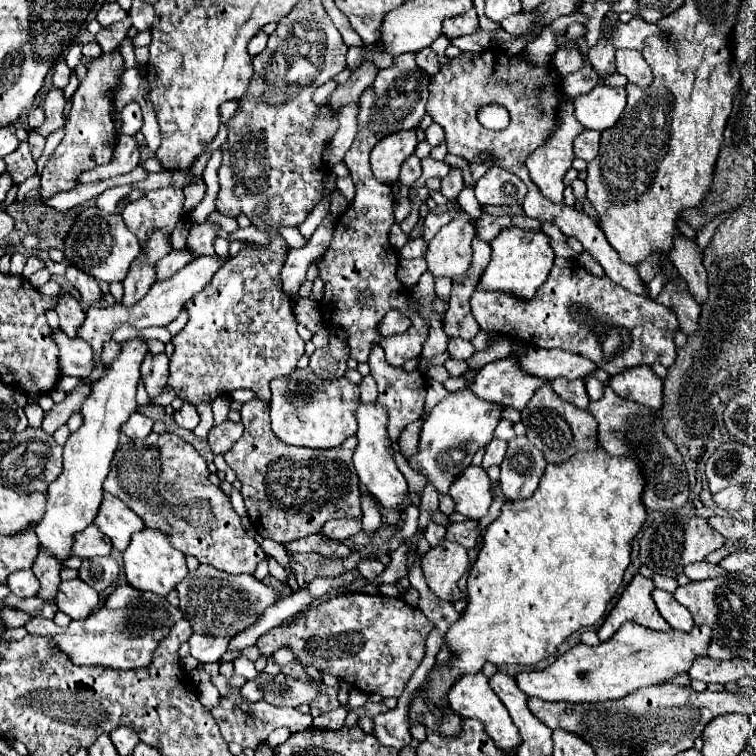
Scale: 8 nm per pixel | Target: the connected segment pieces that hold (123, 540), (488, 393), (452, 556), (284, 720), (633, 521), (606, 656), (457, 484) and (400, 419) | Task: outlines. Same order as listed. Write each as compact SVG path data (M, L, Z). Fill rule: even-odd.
M103 492L101 510L97 512L97 522L93 522L105 536L111 538L113 548L123 552L129 546L131 534L137 530L143 530L143 520L127 508L119 498L113 498L113 494Z
M511 354L505 360L483 366L471 382L471 392L477 398L493 402L497 406L523 410L525 404L531 400L533 392L541 384L545 384L545 380L523 374L517 360L519 354Z
M441 540L423 556L421 570L433 594L443 600L457 602L463 598L459 590L459 578L469 568L469 562L467 550L461 544Z
M233 690L227 698L221 698L219 708L211 710L215 722L219 724L219 730L223 734L225 742L237 742L243 748L257 748L261 742L267 740L267 736L275 730L275 728L289 728L291 732L301 732L311 728L311 714L301 714L297 708L279 708L273 704L265 704L265 702L245 702L239 694L239 690Z
M597 440L597 450L581 450L581 454L575 454L571 460L565 460L561 464L547 464L539 488L535 490L535 494L527 500L521 502L505 502L501 508L501 514L497 516L495 522L489 524L489 528L485 530L483 538L481 538L481 550L477 560L471 566L469 578L467 578L467 596L469 596L469 606L465 610L465 614L449 628L449 632L445 634L445 642L449 644L451 652L457 654L457 660L453 662L451 670L449 666L441 666L439 670L431 670L427 680L423 682L421 690L427 688L427 696L429 700L437 706L443 708L447 706L447 692L451 688L451 684L461 676L461 674L475 674L483 668L485 662L493 662L495 666L499 664L525 664L525 666L533 666L537 664L541 658L545 658L547 654L553 654L555 648L567 638L571 636L575 630L583 628L583 626L593 626L605 612L609 600L613 598L613 594L617 592L621 580L623 580L623 572L629 566L629 556L631 556L631 540L637 536L639 528L643 526L647 512L645 506L641 506L641 490L645 488L645 476L641 474L641 462L637 462L637 454L623 454L621 458L613 458L611 454L605 454L605 450L601 450L599 440Z
M625 622L613 638L599 646L575 644L559 654L545 670L525 670L515 676L517 686L527 696L557 702L605 702L631 694L637 688L661 684L679 672L687 672L695 656L707 656L711 642L709 626L695 626L689 634L671 630L669 634L647 630L635 622Z
M469 466L451 486L455 510L467 518L483 518L493 502L489 492L489 476L481 466Z
M373 346L367 362L371 366L371 376L375 378L377 388L379 388L377 404L387 408L387 418L389 418L387 432L389 432L389 438L391 440L399 440L401 430L409 422L415 422L421 416L423 400L425 400L425 392L427 392L427 378L425 378L425 374L419 368L407 372L401 366L389 366L389 362L385 362L385 352L381 350L381 346Z

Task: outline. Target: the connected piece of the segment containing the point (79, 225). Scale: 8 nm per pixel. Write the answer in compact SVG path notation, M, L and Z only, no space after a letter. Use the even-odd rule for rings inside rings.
M87 206L81 214L77 214L75 222L71 224L65 236L63 252L65 252L65 260L71 266L77 266L81 272L91 274L95 280L103 280L111 284L111 282L123 282L129 264L137 258L141 246L137 242L137 236L129 232L129 228L125 226L119 214L107 214L97 206Z

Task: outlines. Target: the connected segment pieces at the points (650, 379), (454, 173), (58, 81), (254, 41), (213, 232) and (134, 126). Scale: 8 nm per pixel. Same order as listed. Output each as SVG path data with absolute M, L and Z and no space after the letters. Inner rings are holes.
M635 366L633 370L623 370L617 376L609 378L609 388L615 390L617 396L629 398L649 408L661 408L663 404L663 382L653 374L649 366Z
M461 168L451 170L449 178L443 178L441 180L441 192L449 198L449 200L455 200L459 196L463 188L463 175Z
M59 62L55 64L53 68L53 76L51 76L51 82L55 88L65 88L67 82L69 82L69 66L65 62Z
M257 32L257 34L251 38L251 42L249 42L249 46L247 46L251 58L255 58L257 54L261 54L261 52L265 50L265 46L267 46L267 38L269 38L269 36L267 36L265 32Z
M205 222L205 224L193 224L191 226L191 232L189 232L189 238L187 238L187 246L189 250L193 250L193 258L201 258L205 254L215 254L213 250L213 240L217 236L217 228L215 224L211 222Z
M130 102L123 110L121 110L121 120L123 120L123 134L137 134L141 130L143 124L143 116L141 116L141 108L137 106L137 102Z

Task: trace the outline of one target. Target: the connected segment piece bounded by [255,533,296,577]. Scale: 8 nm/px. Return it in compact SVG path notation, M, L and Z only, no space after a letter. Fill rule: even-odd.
M257 533L255 535L255 540L260 544L266 554L274 557L285 570L292 572L294 577L296 577L296 572L290 565L290 561L283 544L277 543L273 540L261 538L261 536Z

